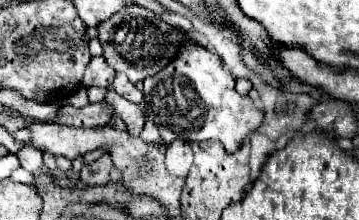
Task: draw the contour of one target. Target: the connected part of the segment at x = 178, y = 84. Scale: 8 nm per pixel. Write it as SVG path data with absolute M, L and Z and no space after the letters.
M192 39L182 41L178 55L160 73L144 79L146 117L158 127L166 143L170 143L170 133L184 141L216 139L226 147L226 153L236 153L244 139L262 125L264 111L234 87L236 79L216 53Z

